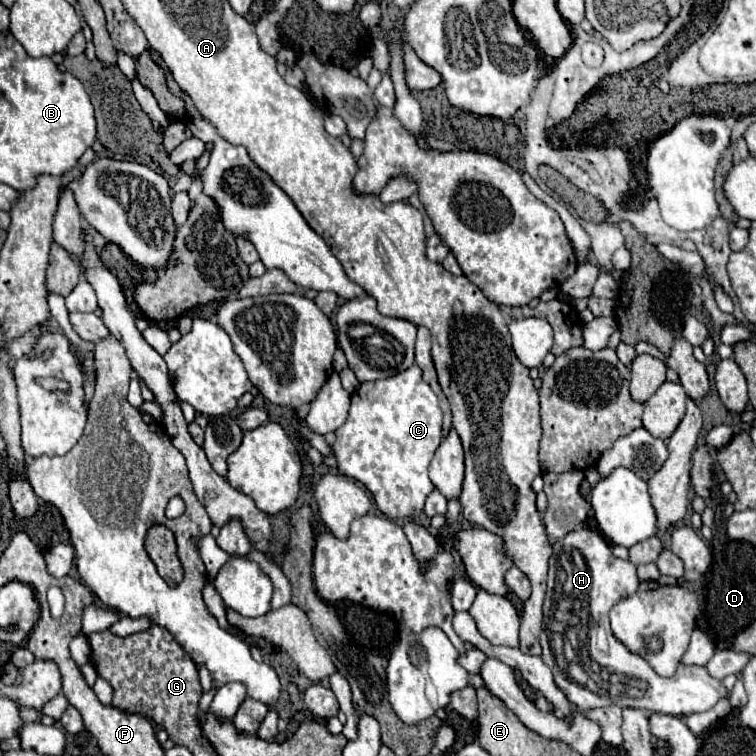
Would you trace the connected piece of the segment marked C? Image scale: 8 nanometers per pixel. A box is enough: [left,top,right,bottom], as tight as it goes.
[331,365,443,521]

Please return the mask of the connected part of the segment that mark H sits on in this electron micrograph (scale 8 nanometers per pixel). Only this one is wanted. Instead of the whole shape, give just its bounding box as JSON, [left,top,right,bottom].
[541,526,725,717]

